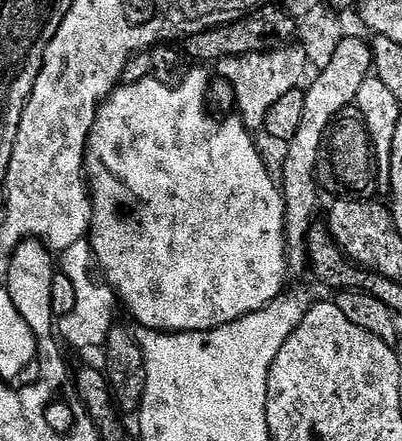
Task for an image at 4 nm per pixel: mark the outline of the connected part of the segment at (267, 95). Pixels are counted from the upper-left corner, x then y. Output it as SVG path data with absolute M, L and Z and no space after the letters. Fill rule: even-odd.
M286 44L261 54L223 58L217 63L216 69L234 85L234 102L238 105L237 117L241 118L246 126L249 122L259 122L262 127L265 127L266 117L273 105L288 92L299 89L303 85L301 82L307 81L306 72L308 73L305 52L294 44Z

